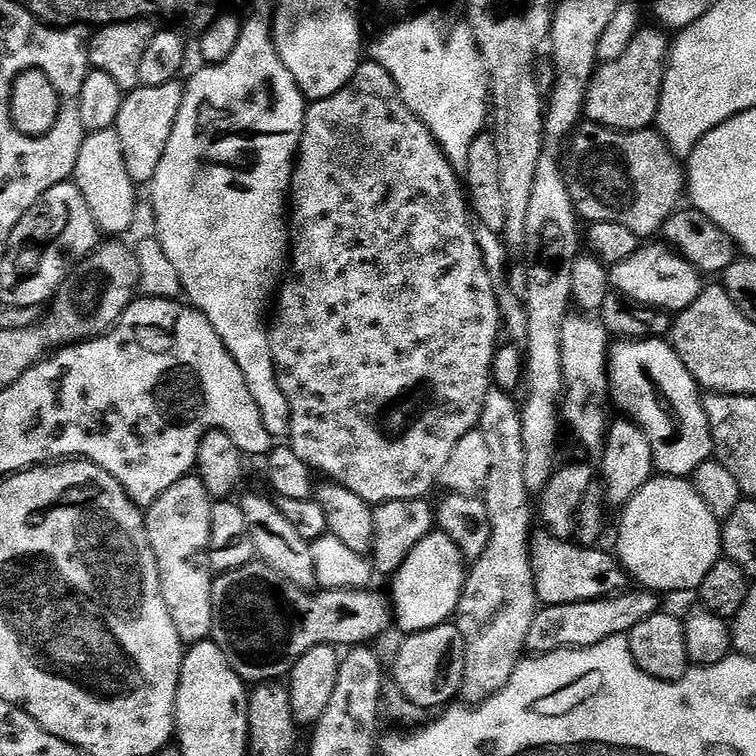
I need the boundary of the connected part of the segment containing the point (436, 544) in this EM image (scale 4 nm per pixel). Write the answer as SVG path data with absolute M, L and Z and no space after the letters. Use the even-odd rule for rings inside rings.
M434 530L410 552L402 567L392 578L392 592L390 598L393 603L393 617L395 625L399 626L403 635L432 629L436 625L447 623L456 613L457 604L464 588L466 566L459 549L448 536L439 530Z

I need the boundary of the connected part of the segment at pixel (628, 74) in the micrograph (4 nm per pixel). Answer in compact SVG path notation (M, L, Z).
M641 29L620 58L603 63L593 73L585 100L585 117L591 123L619 132L645 131L655 123L670 51L669 39L661 29L658 30Z

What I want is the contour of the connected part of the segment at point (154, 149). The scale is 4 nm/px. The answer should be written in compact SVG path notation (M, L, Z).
M174 79L166 82L166 86L137 86L120 101L114 127L122 144L126 174L130 174L130 178L138 186L151 185L158 170L158 162L162 162L162 154L170 142L174 122L182 106L185 85L180 83L179 79Z

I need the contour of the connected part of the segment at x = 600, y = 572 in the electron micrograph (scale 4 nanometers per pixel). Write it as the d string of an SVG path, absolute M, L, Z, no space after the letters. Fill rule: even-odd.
M543 530L537 531L530 540L537 601L544 606L562 606L620 595L629 587L630 577L619 559L611 551L603 552L602 549L600 546L584 548L575 542L559 540Z

